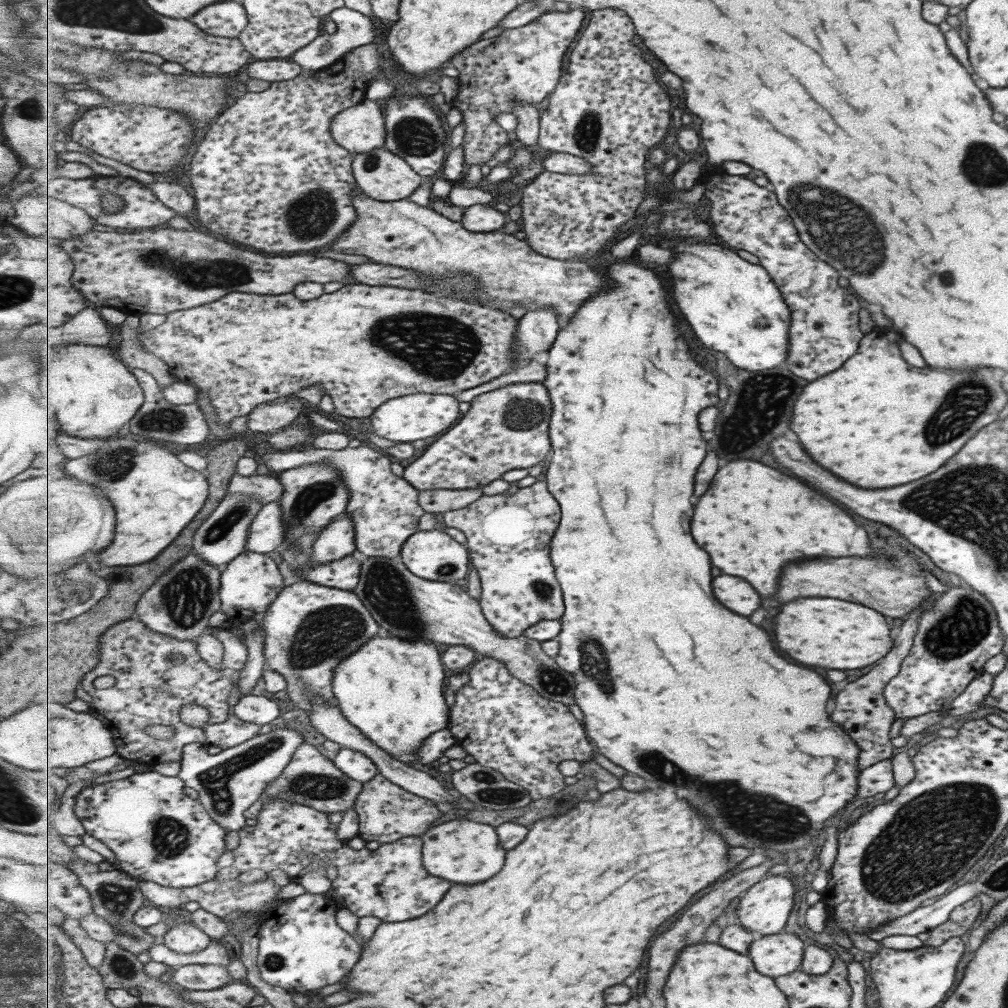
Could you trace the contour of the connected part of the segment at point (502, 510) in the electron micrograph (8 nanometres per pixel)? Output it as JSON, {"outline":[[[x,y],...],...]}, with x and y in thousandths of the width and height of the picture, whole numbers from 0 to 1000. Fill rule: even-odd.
{"outline":[[[542,476],[532,477],[508,491],[503,488],[479,491],[463,504],[439,509],[438,514],[441,521],[453,524],[461,530],[465,551],[469,554],[469,563],[473,565],[477,577],[475,594],[481,612],[494,627],[502,633],[512,633],[519,631],[523,624],[539,615],[557,615],[560,612],[560,586],[548,557],[548,538],[556,524],[558,504],[544,485]]]}

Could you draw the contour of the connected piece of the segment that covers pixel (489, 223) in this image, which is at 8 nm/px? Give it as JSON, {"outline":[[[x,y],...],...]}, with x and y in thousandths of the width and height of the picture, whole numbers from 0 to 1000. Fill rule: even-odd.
{"outline":[[[473,202],[462,206],[458,221],[472,231],[492,231],[501,226],[504,218],[504,213],[492,208],[489,203]]]}

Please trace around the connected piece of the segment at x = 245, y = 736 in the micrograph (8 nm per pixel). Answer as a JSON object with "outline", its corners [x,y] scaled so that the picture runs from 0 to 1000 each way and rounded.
{"outline":[[[232,708],[227,709],[223,716],[207,719],[207,723],[203,725],[206,729],[204,739],[212,739],[221,744],[253,732],[259,726],[259,719],[243,716]]]}

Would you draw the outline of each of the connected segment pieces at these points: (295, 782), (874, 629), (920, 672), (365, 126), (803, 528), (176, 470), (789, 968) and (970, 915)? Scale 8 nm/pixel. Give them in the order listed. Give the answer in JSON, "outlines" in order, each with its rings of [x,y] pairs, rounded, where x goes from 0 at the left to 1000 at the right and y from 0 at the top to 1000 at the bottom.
{"outlines":[[[[302,737],[291,748],[291,754],[283,762],[281,768],[275,774],[267,776],[263,780],[263,786],[257,790],[257,794],[244,806],[244,811],[255,813],[259,803],[261,803],[261,799],[265,795],[269,795],[271,791],[308,800],[326,809],[333,806],[344,807],[344,804],[351,802],[354,791],[357,790],[357,786],[360,783],[361,776],[354,775],[342,768],[342,765],[339,765],[333,759],[329,750],[320,749],[313,740]]],[[[795,593],[783,597],[783,601],[775,605],[769,629],[775,645],[785,653],[820,665],[848,665],[862,661],[862,657],[870,657],[870,653],[876,653],[884,643],[882,623],[874,609],[860,601],[828,593]]],[[[958,579],[943,581],[913,610],[905,643],[893,657],[891,669],[876,683],[886,712],[899,714],[920,706],[939,708],[945,692],[974,669],[976,657],[995,642],[996,632],[982,597]]],[[[368,97],[337,111],[329,121],[333,141],[351,155],[383,146],[385,127],[379,102]]],[[[747,456],[723,458],[713,466],[703,490],[699,490],[691,500],[691,510],[688,514],[688,532],[691,534],[691,538],[695,538],[695,542],[699,542],[699,546],[703,546],[711,563],[715,563],[719,569],[735,571],[741,577],[747,577],[757,593],[765,593],[773,587],[775,569],[785,558],[799,558],[816,552],[866,554],[872,548],[862,542],[858,526],[850,524],[832,502],[824,500],[809,486],[801,484],[795,476]]],[[[108,434],[102,436],[102,444],[97,444],[88,452],[70,454],[68,451],[63,464],[68,472],[86,476],[86,479],[96,480],[97,483],[100,482],[108,490],[108,494],[114,498],[116,518],[118,518],[116,532],[114,532],[112,542],[108,541],[106,545],[102,545],[93,553],[100,563],[140,561],[158,553],[158,550],[163,548],[164,544],[190,520],[194,512],[200,508],[208,492],[205,469],[184,462],[176,451],[171,450],[171,447],[153,437]]],[[[787,926],[755,928],[746,935],[742,947],[759,968],[773,970],[794,962],[799,938]]],[[[969,890],[948,899],[936,917],[932,917],[932,919],[920,924],[921,931],[917,933],[916,937],[929,939],[936,937],[940,931],[957,927],[963,917],[967,915],[967,911],[971,907],[971,901],[972,895]]]]}

